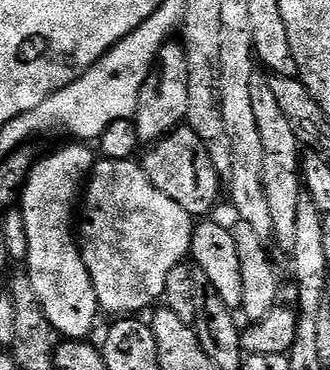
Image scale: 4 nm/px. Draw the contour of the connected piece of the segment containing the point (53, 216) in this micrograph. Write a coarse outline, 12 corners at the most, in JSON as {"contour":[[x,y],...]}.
{"contour":[[96,152],[38,160],[21,192],[25,278],[64,340],[101,315],[77,238]]}

